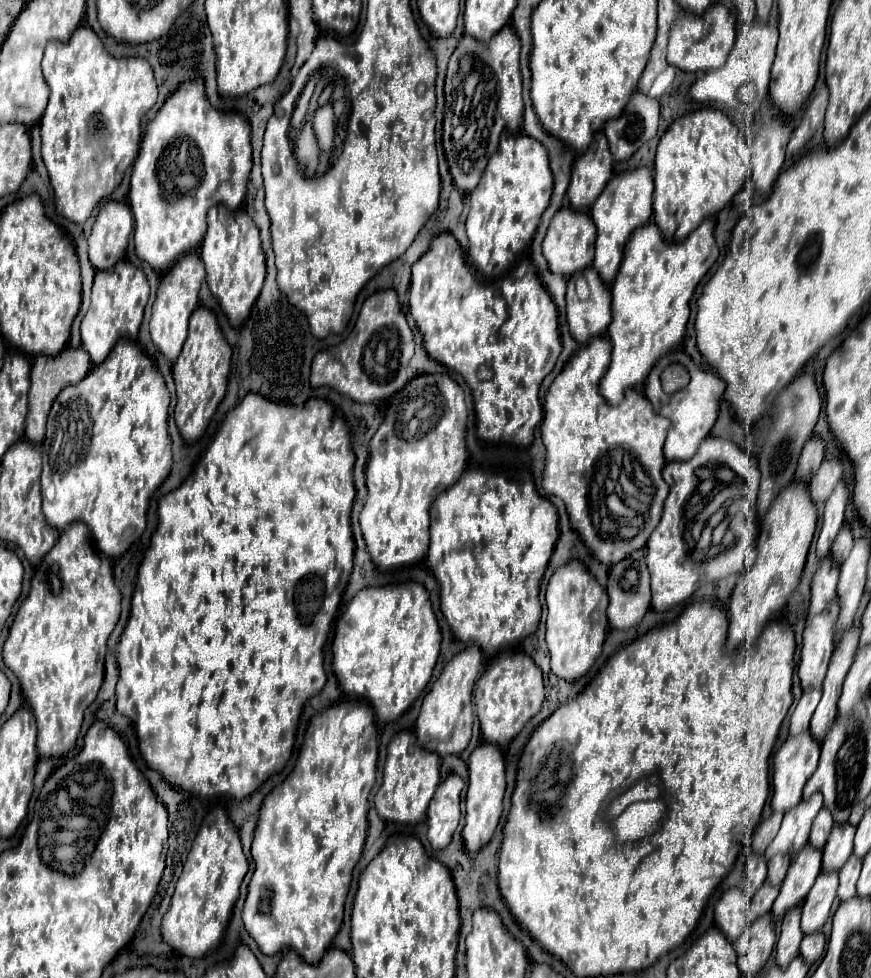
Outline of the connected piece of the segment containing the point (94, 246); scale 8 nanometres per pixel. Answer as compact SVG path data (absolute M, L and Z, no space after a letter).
M107 202L89 236L89 260L95 270L111 270L127 250L133 214L125 202Z

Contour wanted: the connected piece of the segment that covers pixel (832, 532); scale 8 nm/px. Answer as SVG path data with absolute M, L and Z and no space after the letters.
M841 480L841 484L837 484L837 488L833 490L833 494L829 496L827 504L825 504L825 514L823 514L823 526L817 538L817 558L823 560L833 544L833 536L837 536L837 532L843 526L843 514L845 514L845 506L847 506L847 486Z

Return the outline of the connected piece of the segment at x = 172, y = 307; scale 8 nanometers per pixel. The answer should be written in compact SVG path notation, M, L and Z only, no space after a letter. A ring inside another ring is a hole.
M189 254L185 256L185 260L181 260L181 264L177 264L177 268L173 268L173 272L167 272L159 282L149 328L151 328L153 344L169 362L175 362L177 356L181 354L181 348L187 338L187 320L191 312L197 308L197 302L199 302L197 296L199 296L203 278L205 278L205 268L201 264L201 258L197 254Z

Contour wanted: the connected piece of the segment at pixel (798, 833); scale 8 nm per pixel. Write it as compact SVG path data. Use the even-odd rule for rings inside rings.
M817 792L811 796L811 800L803 800L789 812L785 812L783 824L775 840L769 844L765 856L773 858L775 854L787 854L789 858L795 858L801 852L801 848L809 842L811 824L821 806L823 806L823 796Z

